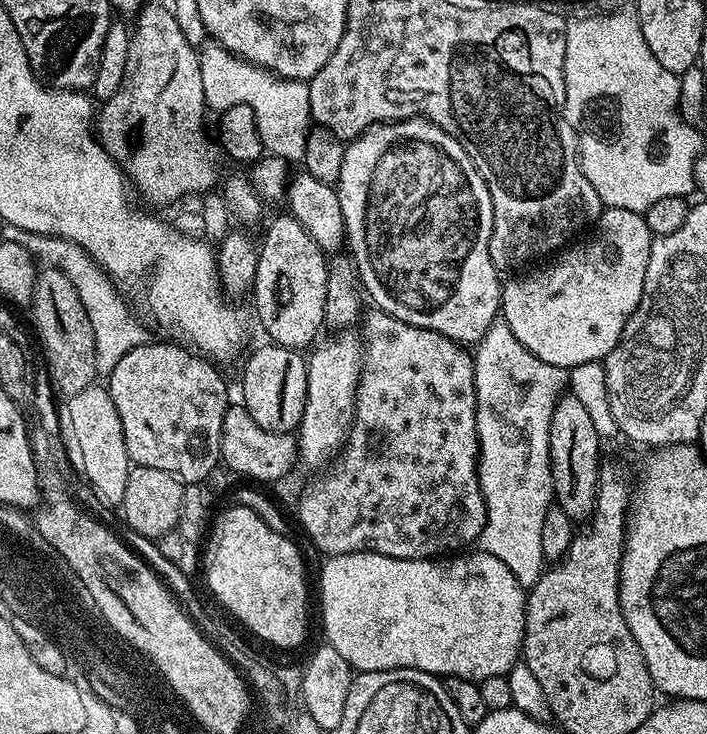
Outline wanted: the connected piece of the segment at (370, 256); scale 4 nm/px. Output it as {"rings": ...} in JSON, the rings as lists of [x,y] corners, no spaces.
{"rings":[[[415,116],[409,120],[390,120],[386,124],[375,124],[370,126],[361,136],[356,136],[352,140],[347,141],[344,149],[344,157],[342,158],[342,174],[338,178],[338,182],[334,185],[336,193],[338,194],[338,202],[342,202],[342,218],[344,219],[344,235],[346,237],[346,248],[352,258],[352,263],[356,265],[356,273],[360,275],[360,282],[363,291],[373,300],[375,307],[379,311],[390,314],[394,318],[398,318],[402,322],[406,322],[410,326],[418,326],[419,328],[425,328],[426,330],[432,330],[438,334],[442,334],[446,338],[456,341],[458,344],[465,346],[475,346],[480,343],[480,340],[486,334],[486,330],[490,330],[490,326],[497,323],[500,316],[500,290],[502,287],[501,277],[498,275],[498,270],[494,266],[494,262],[490,258],[490,234],[492,233],[492,227],[494,226],[494,206],[490,202],[490,190],[488,189],[488,183],[482,178],[482,174],[478,174],[478,170],[474,166],[474,162],[470,158],[470,154],[466,154],[466,150],[459,142],[454,139],[450,134],[446,134],[446,130],[442,130],[434,122],[425,120],[423,116]]]}

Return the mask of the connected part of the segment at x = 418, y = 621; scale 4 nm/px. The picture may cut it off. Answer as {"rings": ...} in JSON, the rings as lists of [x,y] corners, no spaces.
{"rings":[[[468,550],[447,558],[399,560],[377,552],[351,552],[323,562],[320,608],[324,611],[325,637],[357,673],[413,668],[437,678],[453,676],[479,682],[507,676],[521,659],[526,589],[514,578],[510,566],[494,554]]]}

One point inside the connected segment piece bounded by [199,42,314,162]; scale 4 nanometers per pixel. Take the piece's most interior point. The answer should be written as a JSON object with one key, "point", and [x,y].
{"point":[282,107]}

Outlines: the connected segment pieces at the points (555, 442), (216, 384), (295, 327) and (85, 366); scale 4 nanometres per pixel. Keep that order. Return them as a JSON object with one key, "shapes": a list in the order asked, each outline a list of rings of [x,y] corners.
{"shapes":[[[[571,394],[561,395],[550,418],[550,470],[552,495],[557,507],[566,510],[574,522],[587,521],[596,505],[596,490],[600,486],[600,444],[602,438],[594,430],[588,411]]],[[[145,342],[130,349],[130,351],[119,358],[117,365],[114,366],[111,373],[106,376],[106,387],[110,398],[114,398],[114,406],[118,410],[118,418],[122,418],[122,434],[126,438],[126,450],[128,459],[133,465],[154,466],[158,470],[166,470],[174,474],[184,484],[198,484],[207,481],[207,476],[215,470],[216,464],[221,463],[220,458],[220,435],[222,434],[222,418],[230,406],[228,400],[228,384],[220,377],[220,372],[211,359],[197,354],[191,347],[181,346],[176,342],[167,342],[168,344],[152,344]]],[[[291,214],[283,215],[265,230],[264,241],[259,241],[260,257],[252,292],[256,296],[256,316],[267,339],[283,348],[304,350],[321,335],[320,328],[325,327],[328,260],[324,249],[306,234],[301,224]]],[[[41,267],[36,273],[36,284],[32,287],[32,320],[36,323],[36,336],[48,363],[48,376],[64,398],[86,390],[97,379],[95,366],[94,331],[87,318],[86,309],[78,298],[78,292],[70,278],[58,268]]]]}

